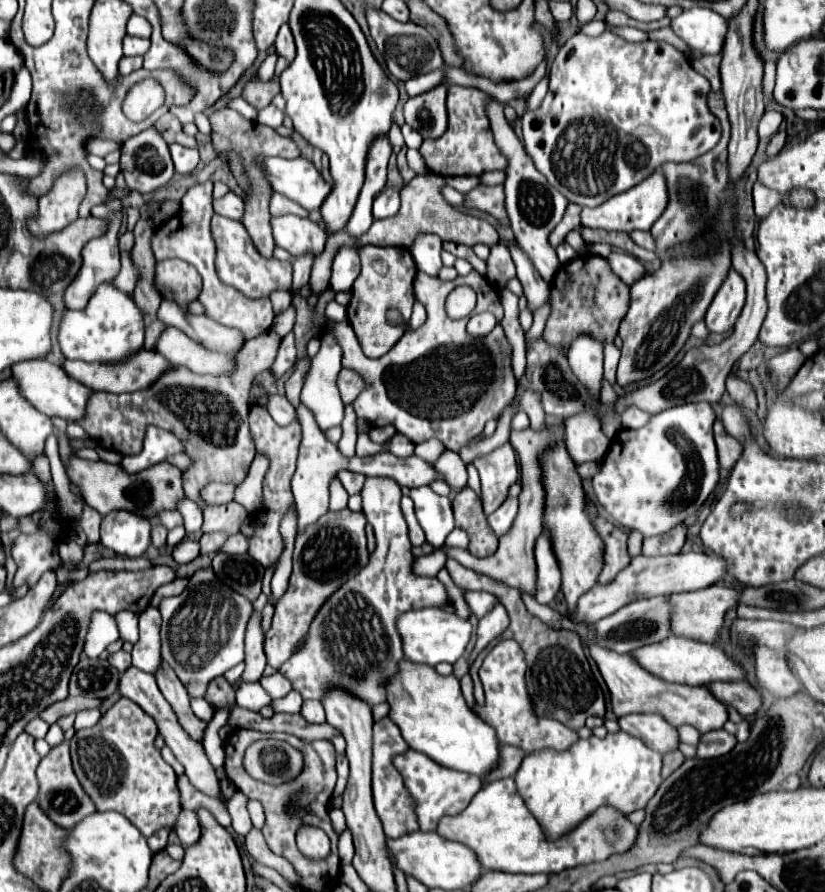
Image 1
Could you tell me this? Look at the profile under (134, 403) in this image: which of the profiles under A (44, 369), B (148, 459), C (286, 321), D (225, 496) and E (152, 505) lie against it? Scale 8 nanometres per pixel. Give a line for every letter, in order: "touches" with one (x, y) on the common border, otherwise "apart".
A: touches (87, 409)
B: touches (164, 430)
C: touches (276, 333)
D: touches (218, 482)
E: touches (183, 486)

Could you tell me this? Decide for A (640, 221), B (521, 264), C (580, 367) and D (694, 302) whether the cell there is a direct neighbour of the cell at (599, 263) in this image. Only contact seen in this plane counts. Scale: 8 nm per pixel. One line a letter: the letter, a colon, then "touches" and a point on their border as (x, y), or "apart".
A: apart
B: touches (550, 290)
C: touches (586, 334)
D: touches (625, 310)

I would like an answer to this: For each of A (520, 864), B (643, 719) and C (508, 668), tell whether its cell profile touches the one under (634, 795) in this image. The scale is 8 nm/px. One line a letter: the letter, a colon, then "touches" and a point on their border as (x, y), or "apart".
A: touches (570, 827)
B: touches (641, 740)
C: touches (553, 748)

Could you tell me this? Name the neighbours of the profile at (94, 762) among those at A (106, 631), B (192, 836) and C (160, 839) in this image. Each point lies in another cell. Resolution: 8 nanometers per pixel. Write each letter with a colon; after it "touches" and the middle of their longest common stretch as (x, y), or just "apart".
A: apart
B: touches (176, 818)
C: touches (160, 827)

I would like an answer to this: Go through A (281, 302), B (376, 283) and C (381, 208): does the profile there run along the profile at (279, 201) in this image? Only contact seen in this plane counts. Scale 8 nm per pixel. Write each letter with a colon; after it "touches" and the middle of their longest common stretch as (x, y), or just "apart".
A: apart
B: apart
C: apart

